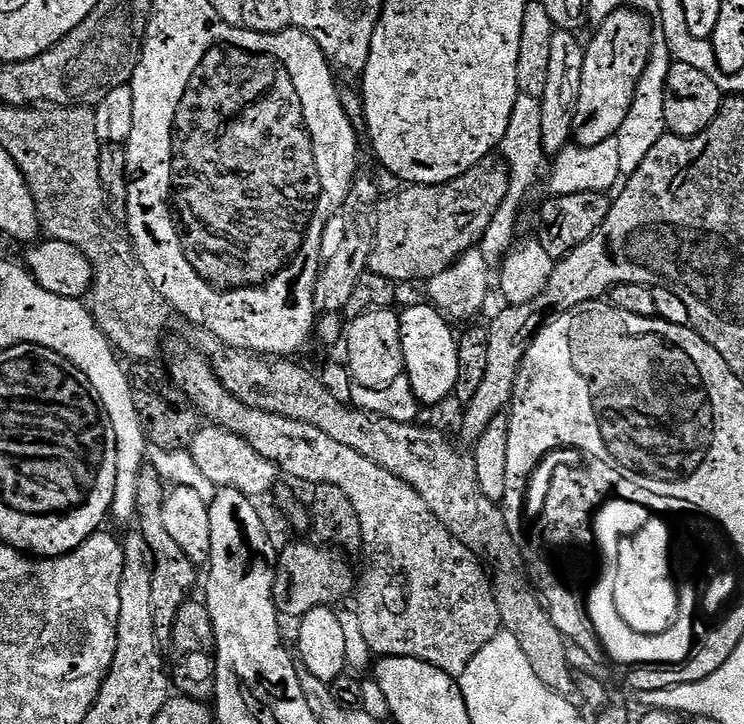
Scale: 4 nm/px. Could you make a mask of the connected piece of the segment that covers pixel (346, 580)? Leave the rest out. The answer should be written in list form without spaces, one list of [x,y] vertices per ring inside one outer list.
[[[292,542],[287,551],[279,553],[272,577],[272,601],[285,617],[299,618],[312,608],[332,608],[355,593],[358,576],[355,571],[352,573],[347,558],[340,553],[343,551],[324,548]]]

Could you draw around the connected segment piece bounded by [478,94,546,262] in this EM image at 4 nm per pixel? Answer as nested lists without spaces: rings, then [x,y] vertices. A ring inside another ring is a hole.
[[[521,94],[514,102],[514,114],[510,114],[510,126],[506,130],[502,145],[505,160],[503,163],[508,169],[508,196],[498,208],[498,214],[494,214],[483,240],[478,245],[478,250],[490,262],[503,261],[514,247],[512,231],[516,228],[516,215],[519,214],[520,207],[523,206],[524,199],[528,196],[528,191],[535,186],[536,179],[540,176],[540,163],[546,159],[546,153],[540,146],[541,126],[539,99],[535,96]]]

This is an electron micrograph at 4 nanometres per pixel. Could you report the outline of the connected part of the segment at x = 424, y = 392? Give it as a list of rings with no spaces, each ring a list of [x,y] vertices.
[[[423,303],[410,305],[405,312],[399,313],[399,318],[400,341],[404,351],[404,371],[419,403],[426,406],[426,404],[440,404],[447,396],[451,397],[455,393],[458,382],[458,336],[455,331],[452,333],[453,325],[447,316],[432,307],[431,303]]]

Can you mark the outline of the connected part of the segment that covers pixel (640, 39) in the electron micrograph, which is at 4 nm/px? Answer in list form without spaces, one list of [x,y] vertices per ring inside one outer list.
[[[623,8],[601,21],[596,37],[587,41],[582,66],[582,90],[578,90],[578,114],[574,114],[574,140],[579,147],[589,148],[613,139],[626,122],[634,102],[636,85],[648,68],[654,51],[652,24],[647,15]]]

